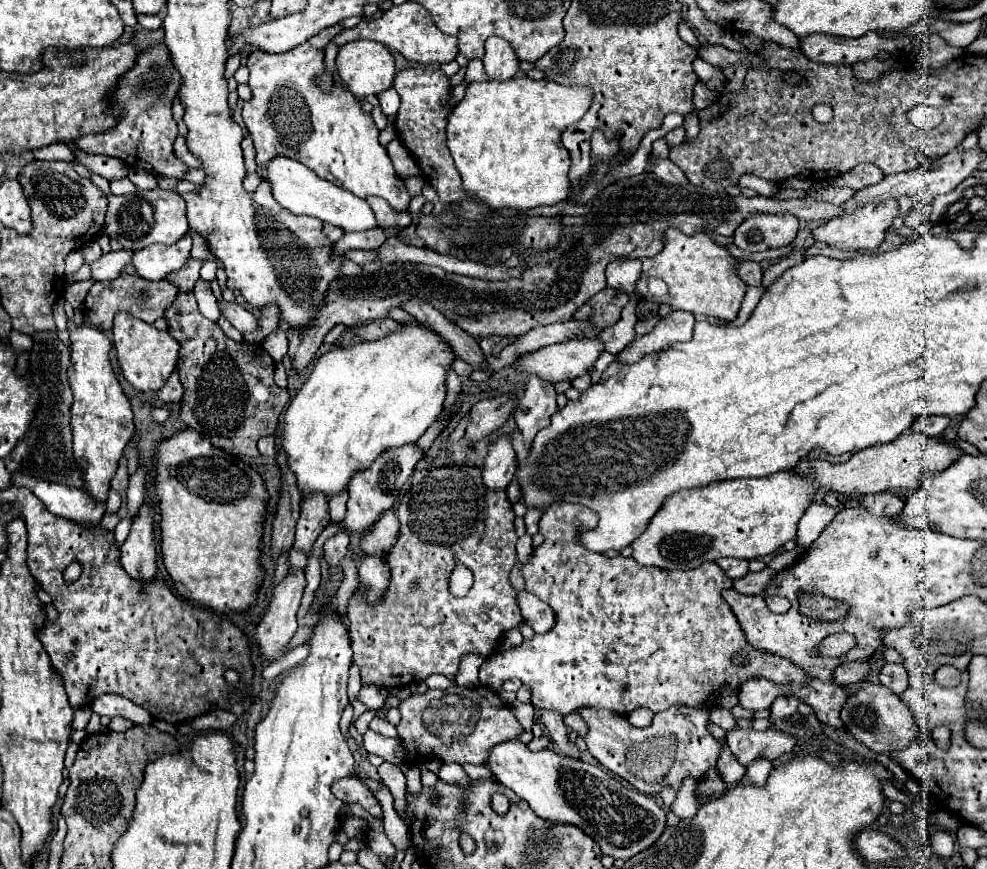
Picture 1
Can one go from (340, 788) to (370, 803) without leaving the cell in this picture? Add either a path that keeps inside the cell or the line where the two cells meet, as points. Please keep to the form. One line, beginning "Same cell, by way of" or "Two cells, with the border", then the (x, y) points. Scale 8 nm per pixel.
Same cell, by way of (359, 793), (369, 803)

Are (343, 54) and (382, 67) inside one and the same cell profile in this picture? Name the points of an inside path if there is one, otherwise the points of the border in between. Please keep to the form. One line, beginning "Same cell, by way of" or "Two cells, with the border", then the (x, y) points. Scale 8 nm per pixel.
Same cell, by way of (354, 57), (357, 62)

